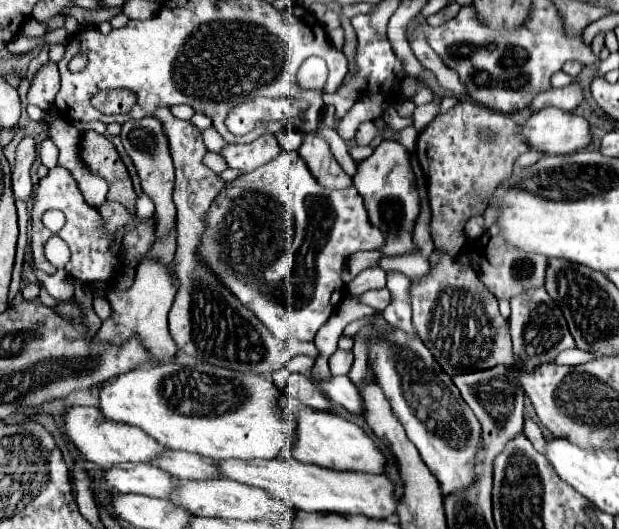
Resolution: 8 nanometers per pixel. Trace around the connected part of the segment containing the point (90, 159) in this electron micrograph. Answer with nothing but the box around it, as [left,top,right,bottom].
[79,130,137,212]

